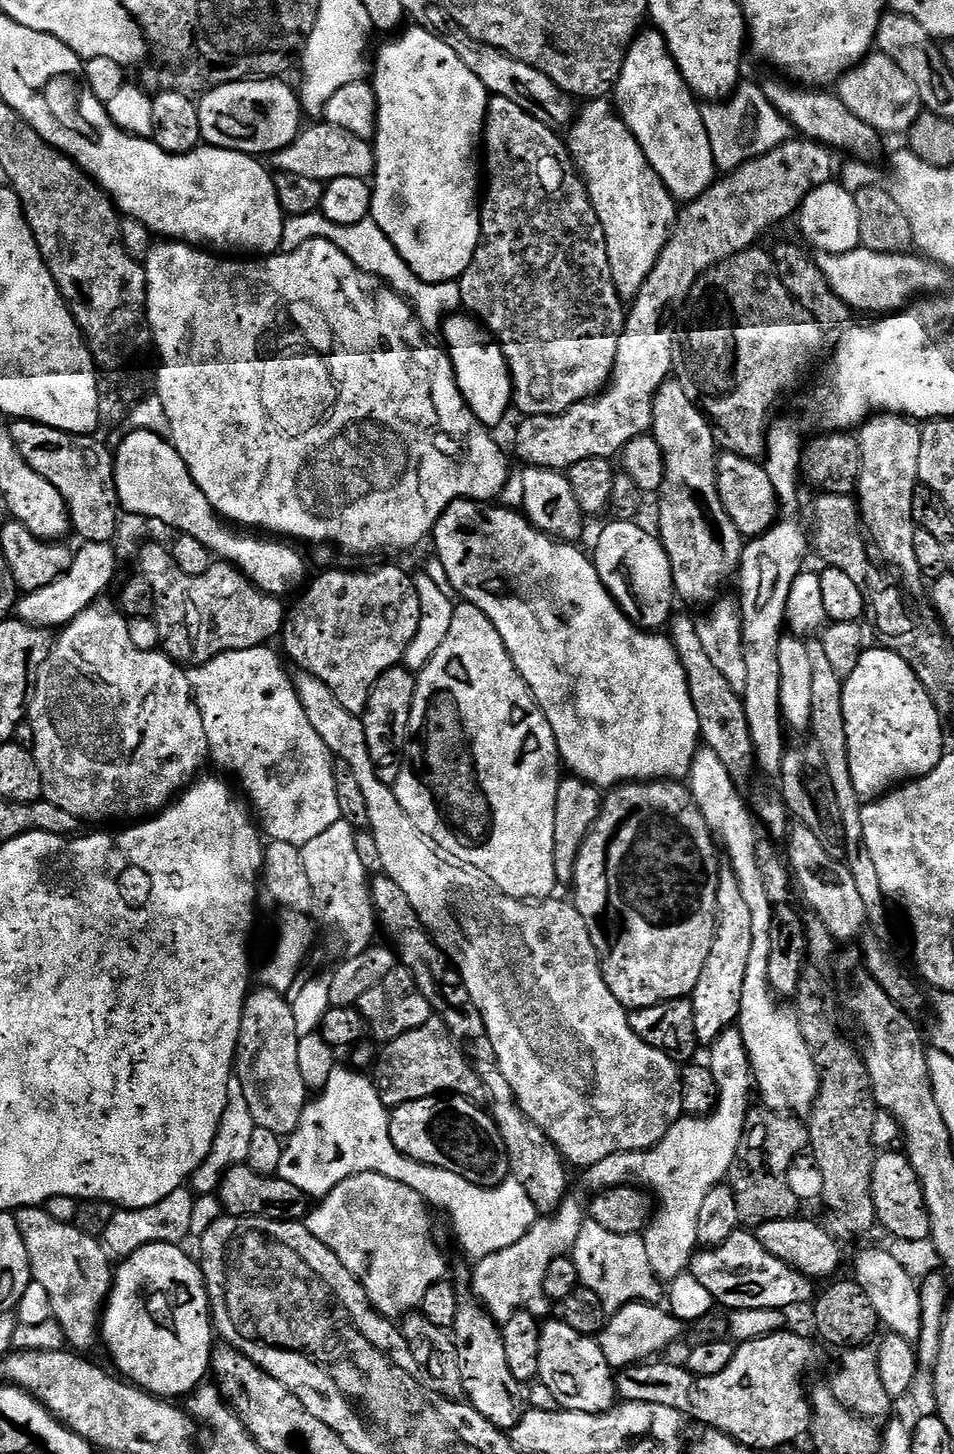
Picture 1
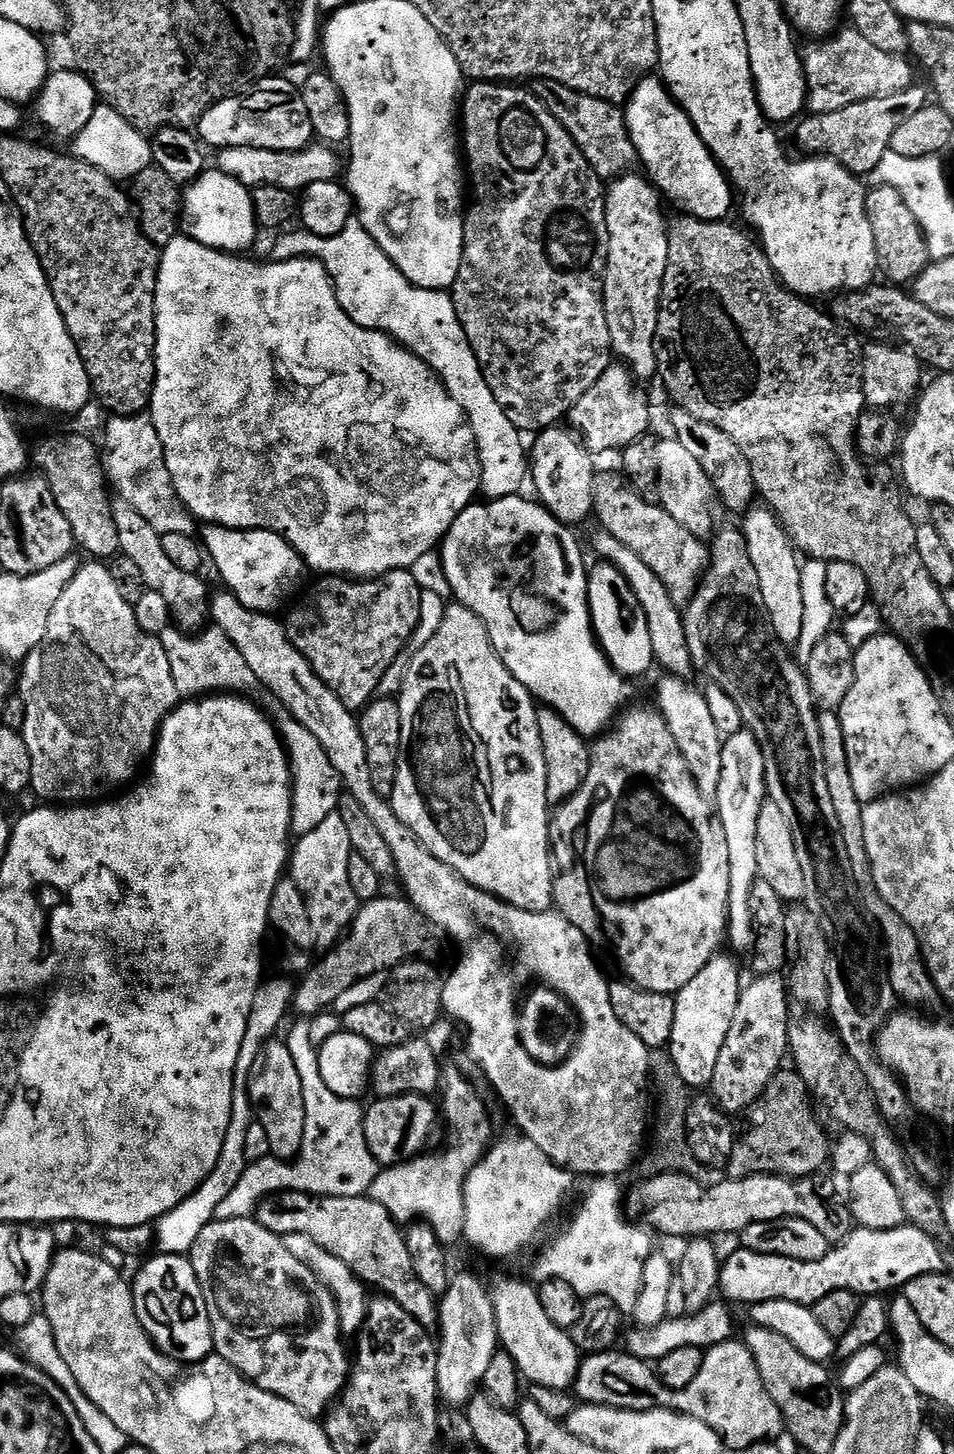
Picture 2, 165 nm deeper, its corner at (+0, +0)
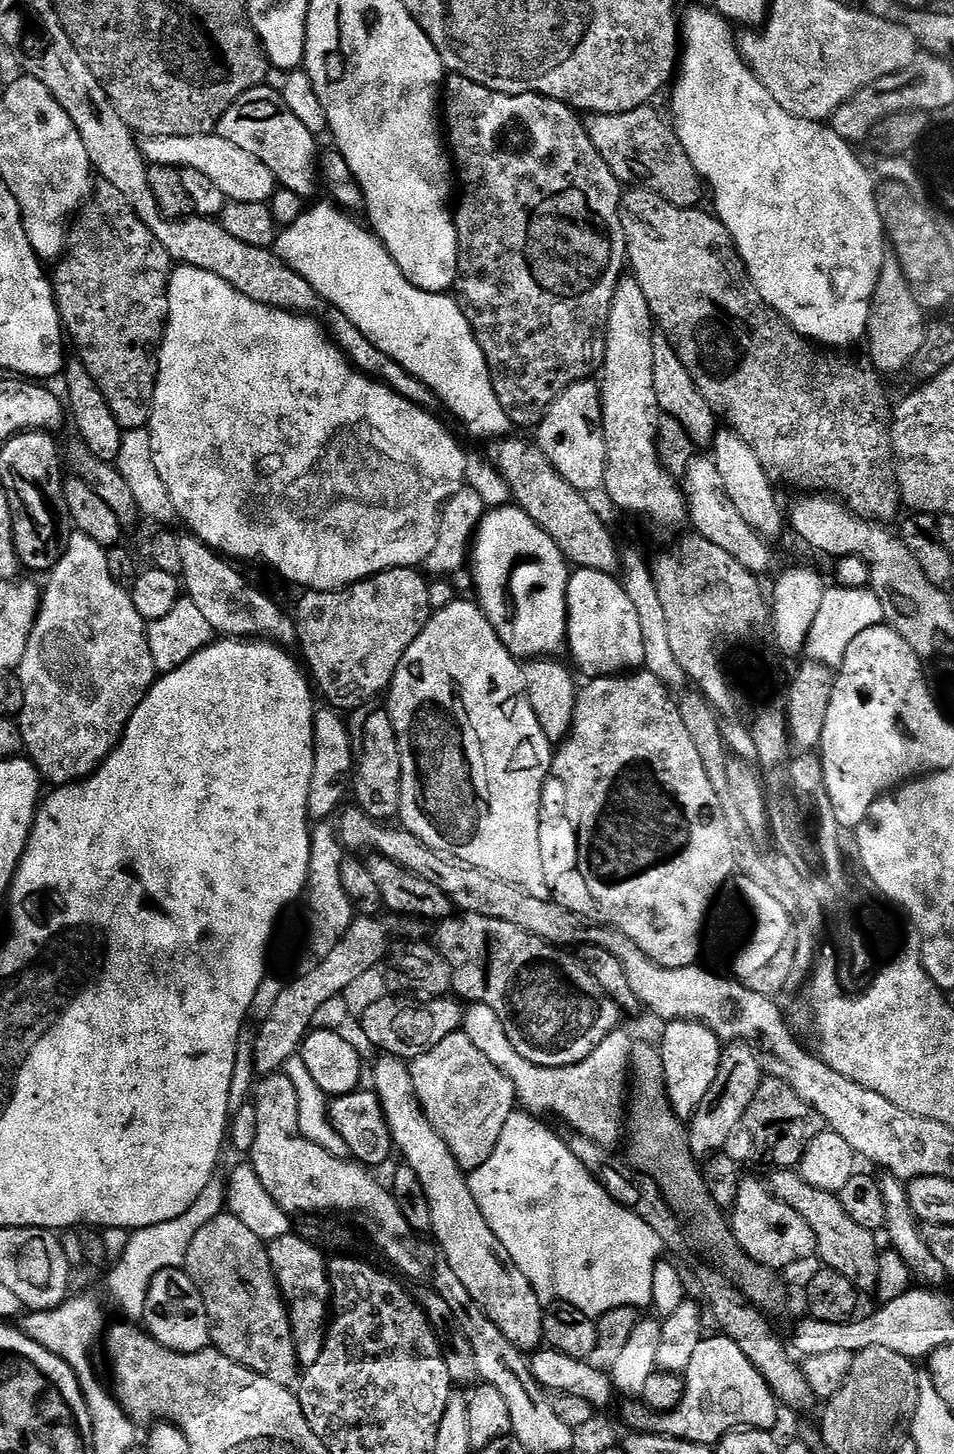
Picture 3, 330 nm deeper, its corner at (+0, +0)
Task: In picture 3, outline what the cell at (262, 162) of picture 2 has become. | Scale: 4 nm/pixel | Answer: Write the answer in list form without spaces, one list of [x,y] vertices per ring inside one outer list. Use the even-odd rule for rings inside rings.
[[[218,134],[170,138],[153,136],[143,145],[142,151],[149,165],[177,170],[189,168],[206,174],[206,178],[210,178],[214,186],[218,186],[218,190],[222,190],[222,194],[229,201],[268,204],[278,190],[278,181],[270,166],[258,162],[258,158],[246,154],[246,150],[238,150],[234,142],[226,142],[226,138]]]

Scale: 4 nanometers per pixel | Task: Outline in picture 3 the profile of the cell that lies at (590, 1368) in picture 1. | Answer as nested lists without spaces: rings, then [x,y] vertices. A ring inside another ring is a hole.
[[[384,1054],[379,1058],[381,1060],[372,1068],[370,1088],[380,1099],[380,1109],[384,1111],[395,1151],[404,1155],[403,1163],[409,1164],[414,1174],[418,1174],[418,1182],[422,1182],[422,1190],[426,1190],[435,1243],[462,1286],[470,1290],[470,1298],[478,1302],[490,1322],[494,1322],[516,1348],[539,1349],[544,1338],[545,1310],[539,1294],[530,1286],[526,1274],[514,1266],[510,1254],[506,1254],[506,1246],[498,1242],[494,1230],[490,1230],[486,1218],[482,1218],[464,1169],[458,1166],[450,1148],[434,1130],[418,1102],[409,1065],[399,1056]]]

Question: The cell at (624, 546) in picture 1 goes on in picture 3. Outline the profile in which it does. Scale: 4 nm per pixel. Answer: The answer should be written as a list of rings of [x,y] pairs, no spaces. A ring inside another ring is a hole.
[[[576,568],[568,578],[568,639],[567,651],[572,651],[571,663],[584,678],[597,676],[619,676],[644,668],[646,649],[642,646],[642,625],[638,622],[638,613],[630,606],[623,583],[615,575]]]

